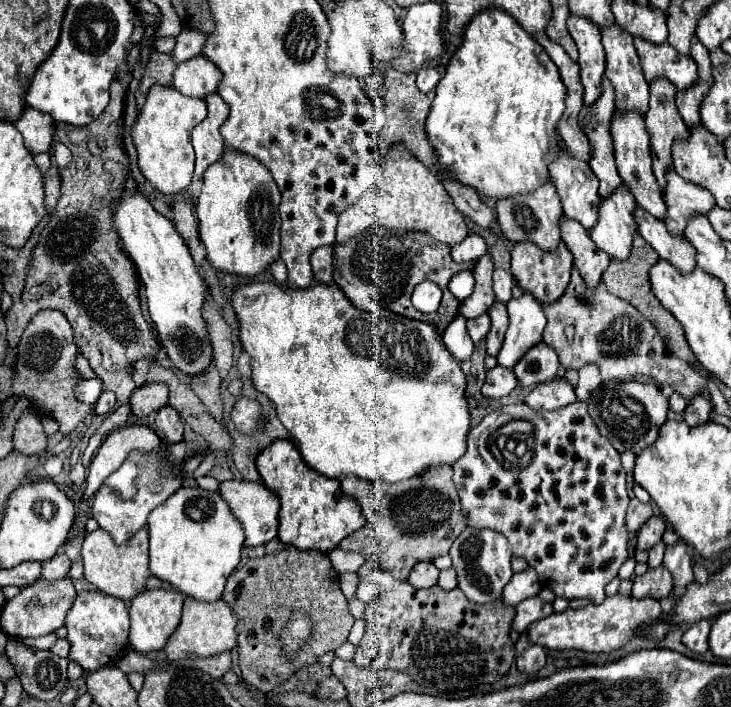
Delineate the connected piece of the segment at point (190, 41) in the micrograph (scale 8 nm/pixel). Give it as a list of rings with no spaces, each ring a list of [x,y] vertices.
[[[183,28],[181,34],[175,38],[175,48],[171,52],[173,62],[179,64],[179,62],[185,62],[185,60],[201,54],[205,38],[207,36],[203,32],[197,32],[193,28]]]

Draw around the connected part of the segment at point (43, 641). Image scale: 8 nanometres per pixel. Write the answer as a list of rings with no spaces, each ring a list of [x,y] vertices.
[[[49,634],[49,636],[41,636],[41,638],[37,638],[37,640],[21,640],[21,644],[29,646],[29,648],[45,650],[45,648],[51,648],[55,640],[57,640],[57,636],[55,636],[55,634]]]

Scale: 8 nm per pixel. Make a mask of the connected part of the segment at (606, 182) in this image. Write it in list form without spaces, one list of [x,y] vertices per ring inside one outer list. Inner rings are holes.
[[[605,78],[597,104],[583,104],[579,112],[581,130],[585,132],[585,136],[589,136],[589,146],[593,148],[589,166],[601,182],[601,188],[599,188],[601,196],[609,196],[621,184],[621,178],[615,168],[613,140],[609,132],[613,110],[615,110],[615,88]]]

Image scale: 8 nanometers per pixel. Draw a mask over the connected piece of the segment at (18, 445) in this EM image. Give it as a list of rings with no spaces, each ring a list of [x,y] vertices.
[[[25,412],[15,426],[13,434],[15,450],[27,456],[41,456],[47,450],[47,436],[43,432],[43,426],[35,414]]]

